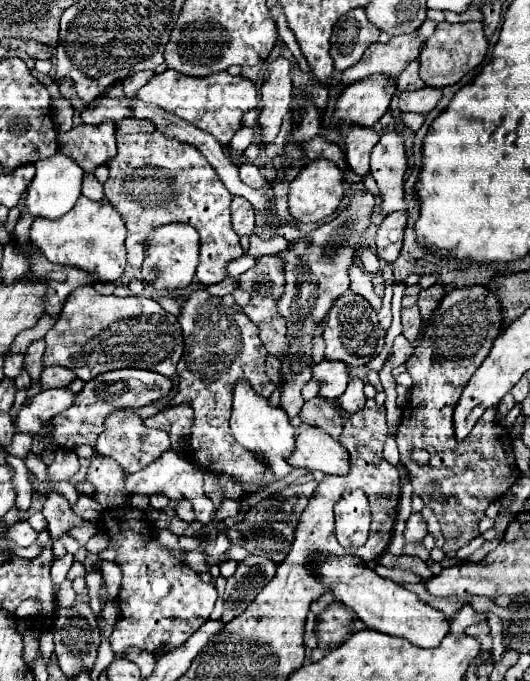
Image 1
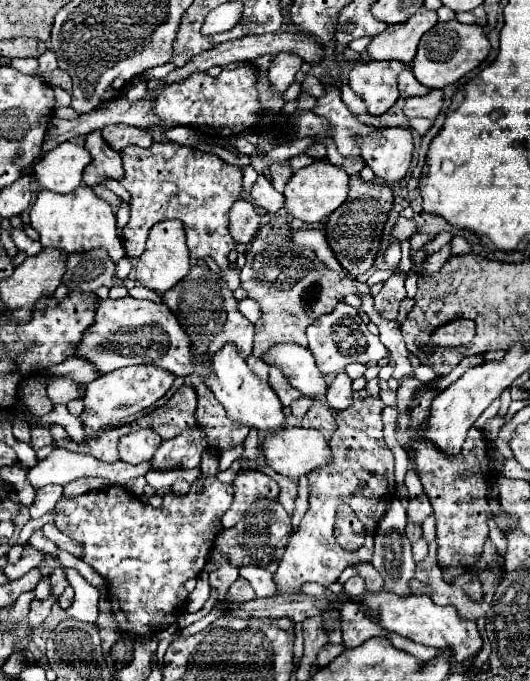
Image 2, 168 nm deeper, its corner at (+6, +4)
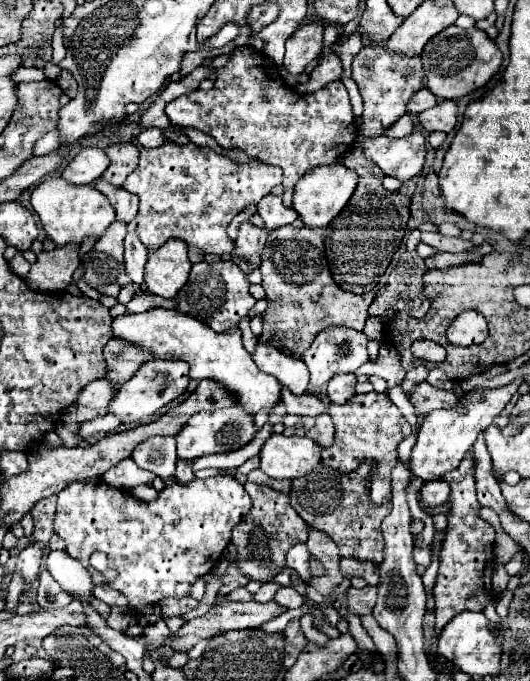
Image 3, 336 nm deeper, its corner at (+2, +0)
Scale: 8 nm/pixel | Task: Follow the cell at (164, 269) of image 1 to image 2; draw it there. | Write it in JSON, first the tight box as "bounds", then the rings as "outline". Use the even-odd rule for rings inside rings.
{"bounds":[135,220,191,292],"outline":[[[181,220],[157,222],[149,230],[147,248],[145,248],[143,256],[139,258],[139,262],[135,266],[137,282],[145,288],[155,290],[155,292],[165,292],[165,290],[173,288],[189,272],[189,268],[191,268],[189,250],[187,250],[187,244],[185,244],[185,228],[183,228]]]}

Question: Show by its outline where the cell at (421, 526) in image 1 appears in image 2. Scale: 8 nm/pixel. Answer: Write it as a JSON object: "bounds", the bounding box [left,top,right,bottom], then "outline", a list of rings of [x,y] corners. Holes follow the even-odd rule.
{"bounds":[407,492,433,524],"outline":[[[421,492],[419,498],[411,500],[409,502],[409,508],[407,508],[407,520],[413,522],[413,524],[423,524],[423,520],[433,514],[433,508],[429,504],[429,498],[425,496],[425,492]]]}

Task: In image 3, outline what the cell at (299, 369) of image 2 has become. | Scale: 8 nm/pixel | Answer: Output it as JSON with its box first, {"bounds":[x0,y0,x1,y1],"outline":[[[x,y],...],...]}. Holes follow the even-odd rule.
{"bounds":[253,344,309,396],"outline":[[[257,344],[253,352],[253,360],[257,362],[261,372],[275,376],[295,396],[307,392],[309,370],[305,368],[305,364],[301,364],[301,358],[287,356],[269,344]]]}

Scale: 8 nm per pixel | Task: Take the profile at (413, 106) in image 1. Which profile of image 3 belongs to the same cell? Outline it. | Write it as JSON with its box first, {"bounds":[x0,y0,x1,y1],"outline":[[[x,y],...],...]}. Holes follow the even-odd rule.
{"bounds":[419,100,457,134],"outline":[[[441,100],[437,106],[419,114],[419,120],[427,132],[449,134],[457,124],[457,104],[453,100]]]}

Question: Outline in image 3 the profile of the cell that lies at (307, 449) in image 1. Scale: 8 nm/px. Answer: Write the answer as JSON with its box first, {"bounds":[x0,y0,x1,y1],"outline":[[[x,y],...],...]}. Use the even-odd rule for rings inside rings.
{"bounds":[259,434,321,480],"outline":[[[273,434],[265,440],[259,458],[259,468],[269,478],[295,480],[297,476],[311,472],[311,468],[321,462],[321,448],[317,448],[317,444],[305,436]]]}

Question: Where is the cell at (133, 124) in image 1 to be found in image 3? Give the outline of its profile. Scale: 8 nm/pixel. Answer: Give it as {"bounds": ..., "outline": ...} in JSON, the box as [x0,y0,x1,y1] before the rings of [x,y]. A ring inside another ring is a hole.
{"bounds":[103,144,139,188],"outline":[[[113,144],[107,150],[107,156],[111,158],[109,168],[103,172],[103,180],[109,182],[115,188],[121,188],[125,178],[137,168],[139,162],[139,148],[135,144]]]}

